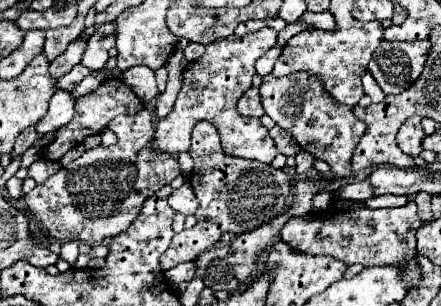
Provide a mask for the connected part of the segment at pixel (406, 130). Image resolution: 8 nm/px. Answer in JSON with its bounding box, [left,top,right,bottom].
[396,117,424,157]

